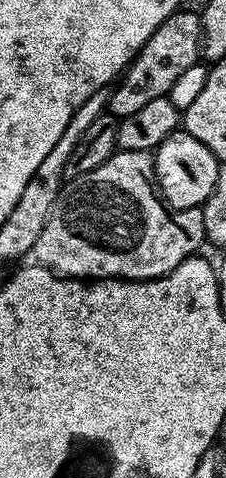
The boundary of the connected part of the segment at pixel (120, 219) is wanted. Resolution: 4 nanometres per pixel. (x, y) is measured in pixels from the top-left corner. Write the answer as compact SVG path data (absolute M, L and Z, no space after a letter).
M118 149L114 151L110 159L103 161L103 165L99 165L99 169L91 169L91 173L76 175L62 186L60 193L57 195L55 205L47 217L47 225L43 229L43 233L39 233L39 241L35 241L31 255L32 258L37 258L34 260L40 266L46 267L49 271L56 271L58 275L71 279L83 279L86 281L95 279L158 279L167 273L171 273L171 269L179 266L184 259L194 258L200 252L197 250L200 249L201 243L204 244L205 242L206 237L205 230L203 229L201 207L188 207L182 211L175 211L162 199L161 192L157 189L157 178L153 168L152 154L147 151L123 151Z

